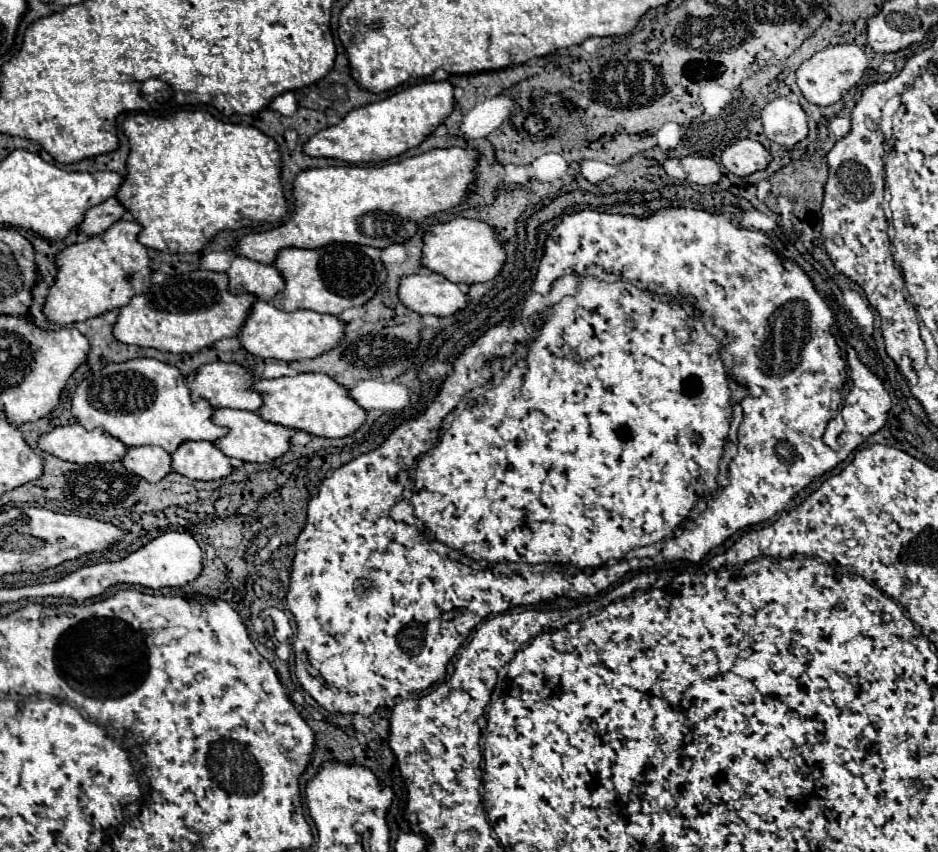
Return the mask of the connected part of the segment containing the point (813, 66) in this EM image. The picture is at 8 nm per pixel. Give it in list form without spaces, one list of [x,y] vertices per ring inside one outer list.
[[[830,45],[824,51],[810,57],[808,61],[804,61],[796,71],[796,79],[806,101],[818,107],[828,107],[840,101],[842,93],[852,89],[864,77],[866,69],[868,69],[868,59],[858,45]]]

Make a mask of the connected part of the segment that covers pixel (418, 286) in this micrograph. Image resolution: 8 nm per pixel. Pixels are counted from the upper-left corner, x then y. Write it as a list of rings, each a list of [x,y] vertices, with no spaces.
[[[416,273],[400,281],[400,301],[420,315],[446,317],[466,309],[468,293],[438,273]]]

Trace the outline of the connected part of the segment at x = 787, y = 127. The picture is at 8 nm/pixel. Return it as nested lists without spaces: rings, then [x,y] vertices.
[[[782,97],[770,101],[764,107],[762,123],[764,135],[782,147],[792,147],[808,135],[804,109],[798,103],[792,103]]]

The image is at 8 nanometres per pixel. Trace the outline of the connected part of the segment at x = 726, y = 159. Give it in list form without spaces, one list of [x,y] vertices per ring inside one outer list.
[[[742,139],[724,149],[722,153],[722,165],[726,167],[726,171],[738,177],[748,177],[756,171],[762,171],[768,167],[770,161],[770,153],[758,141],[752,139]]]

